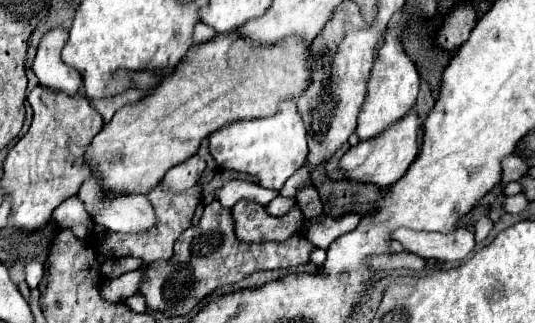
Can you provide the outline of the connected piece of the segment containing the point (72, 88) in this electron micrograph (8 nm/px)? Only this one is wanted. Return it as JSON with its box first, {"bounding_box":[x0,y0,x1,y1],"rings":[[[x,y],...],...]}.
{"bounding_box":[33,28,83,96],"rings":[[[53,28],[51,32],[47,32],[39,44],[33,72],[43,88],[75,96],[83,86],[83,78],[71,66],[59,62],[61,58],[59,42],[65,42],[65,40],[67,40],[65,28]]]}

